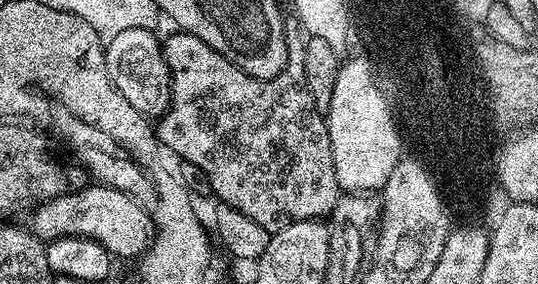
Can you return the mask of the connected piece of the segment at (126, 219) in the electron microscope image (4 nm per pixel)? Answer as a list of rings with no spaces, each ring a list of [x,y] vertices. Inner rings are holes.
[[[104,184],[108,186],[84,186],[81,190],[73,189],[71,192],[65,192],[59,195],[57,198],[52,198],[48,202],[42,202],[39,206],[35,207],[31,211],[32,223],[30,223],[30,229],[37,238],[41,240],[51,240],[53,238],[89,238],[94,240],[98,244],[102,244],[106,248],[109,254],[112,255],[113,259],[120,260],[120,258],[133,258],[133,260],[139,259],[143,255],[144,251],[152,245],[152,239],[156,237],[156,227],[153,223],[151,214],[148,213],[143,202],[137,202],[131,194],[121,190],[119,186],[115,184]]]

